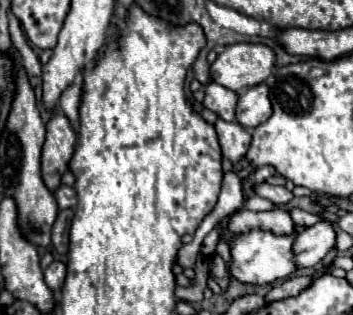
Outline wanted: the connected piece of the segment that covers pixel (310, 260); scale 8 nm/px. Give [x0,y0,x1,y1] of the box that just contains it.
[294,221,336,269]

